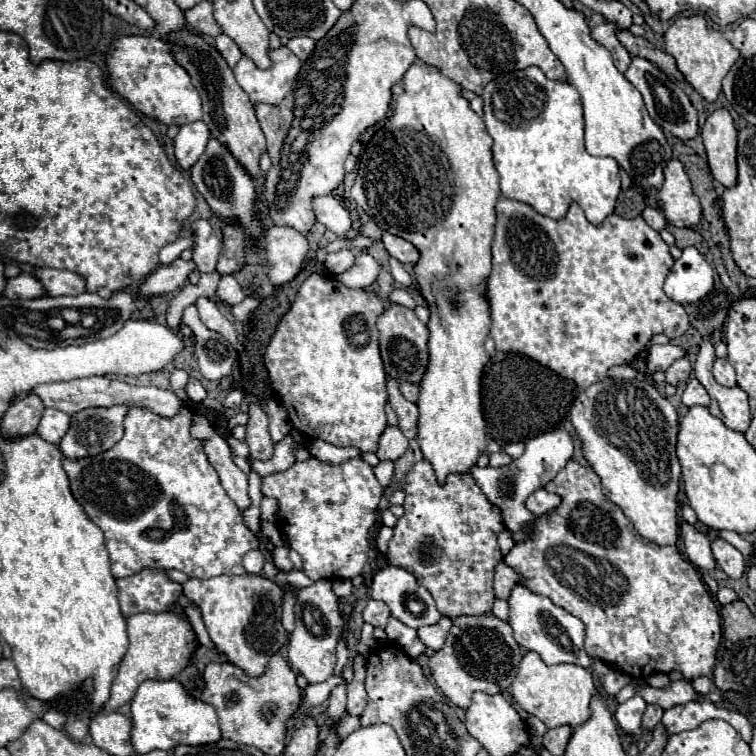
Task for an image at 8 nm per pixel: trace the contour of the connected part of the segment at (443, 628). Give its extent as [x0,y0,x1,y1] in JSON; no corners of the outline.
[418,617,452,649]

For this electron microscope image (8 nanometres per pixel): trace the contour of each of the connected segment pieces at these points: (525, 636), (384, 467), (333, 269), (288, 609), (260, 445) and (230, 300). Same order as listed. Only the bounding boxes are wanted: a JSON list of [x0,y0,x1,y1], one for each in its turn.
[[508,585,594,669],[374,461,394,487],[324,251,354,275],[282,589,294,633],[246,403,274,459],[216,277,246,305]]

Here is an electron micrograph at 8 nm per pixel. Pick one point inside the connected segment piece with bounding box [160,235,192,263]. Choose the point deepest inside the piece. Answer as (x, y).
(167, 254)

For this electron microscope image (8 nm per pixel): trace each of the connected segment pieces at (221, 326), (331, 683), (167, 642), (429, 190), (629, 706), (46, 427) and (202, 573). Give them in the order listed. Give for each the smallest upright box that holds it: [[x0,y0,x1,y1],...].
[[196,297,236,341],[288,676,345,729],[102,611,196,711],[352,65,500,483],[614,695,646,737],[36,409,70,445],[62,407,258,579]]

